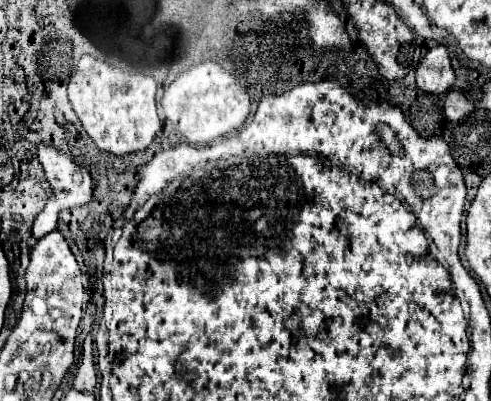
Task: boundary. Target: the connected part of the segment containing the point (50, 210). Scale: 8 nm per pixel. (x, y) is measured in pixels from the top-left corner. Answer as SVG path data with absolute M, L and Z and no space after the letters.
M40 143L38 145L38 159L44 167L44 173L46 173L46 179L50 181L52 185L52 191L54 191L54 197L46 203L46 207L42 209L42 213L36 217L34 221L34 227L32 227L32 235L34 239L42 239L44 235L48 235L50 231L56 229L58 225L58 213L62 209L70 209L70 207L80 207L80 205L86 205L90 199L92 199L92 175L86 167L78 165L68 153L60 151L58 147L54 147L52 143Z

